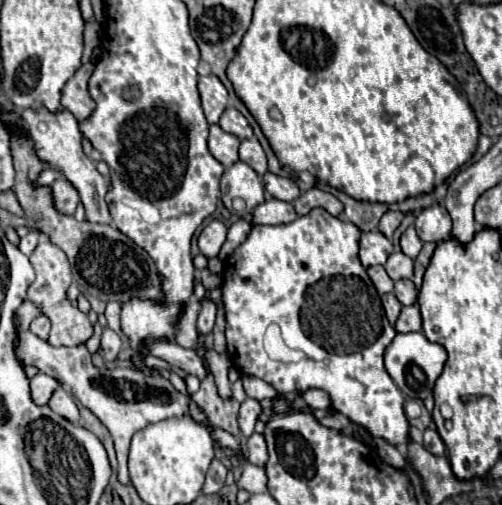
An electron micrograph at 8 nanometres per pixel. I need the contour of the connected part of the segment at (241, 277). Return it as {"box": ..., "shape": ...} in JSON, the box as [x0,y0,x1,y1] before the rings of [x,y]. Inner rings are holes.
{"box":[223,208,409,446],"shape":[[[313,208],[291,224],[253,226],[247,240],[223,264],[227,354],[241,374],[269,382],[279,394],[305,392],[311,388],[325,390],[337,412],[363,426],[373,436],[401,446],[409,442],[409,420],[403,412],[403,394],[383,366],[383,352],[397,332],[389,324],[381,298],[359,262],[359,236],[361,232],[355,224],[341,222],[323,208]],[[273,322],[281,326],[287,346],[303,350],[307,358],[301,362],[277,362],[267,356],[263,350],[263,332]]]}

